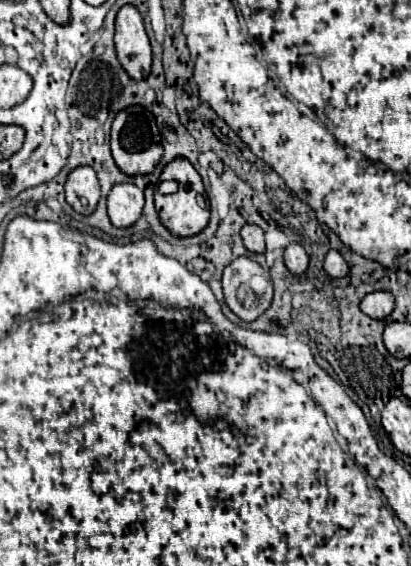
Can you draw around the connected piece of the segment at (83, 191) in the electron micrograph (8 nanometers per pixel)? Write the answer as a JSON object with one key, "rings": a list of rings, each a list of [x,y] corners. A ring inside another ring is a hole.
{"rings":[[[77,166],[69,172],[65,182],[67,202],[79,214],[91,214],[99,200],[99,180],[91,166]]]}

